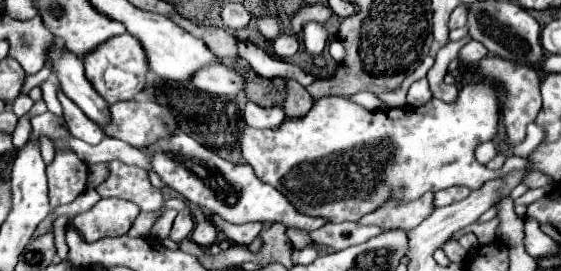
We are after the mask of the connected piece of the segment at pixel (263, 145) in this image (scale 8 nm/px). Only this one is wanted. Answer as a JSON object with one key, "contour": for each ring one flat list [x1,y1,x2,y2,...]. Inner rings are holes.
{"contour":[[480,81,480,83,468,83,462,87,460,97,456,103,444,103,440,99,432,99,422,107,398,107,398,109,378,109,378,111,368,111,366,107,344,99,344,97,322,97,314,103,314,107,308,111,306,117,298,117,298,119,286,119,286,123,282,123,282,127,276,129,252,129,246,127,244,135,242,135,242,155,246,159,246,163,256,171,256,177,262,183,268,183,272,187,276,187,292,205,296,211,300,211,302,215,310,215,310,217,322,217,328,223,344,223,344,221,358,221,360,217,364,217,366,213,372,213,380,207,384,207,386,203,390,203,392,199,396,201,414,201,418,197,422,197,428,191,440,191,452,185,466,185,470,189,478,189,484,181,488,179,496,179,503,177,508,173,516,170,526,170,530,168,530,163,525,158,511,156,500,170,486,169,482,163,476,161,474,157,474,149,484,143,484,141,492,141,498,135,498,123,500,123,500,87,494,85,494,81]]}

